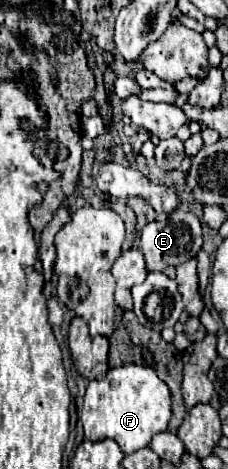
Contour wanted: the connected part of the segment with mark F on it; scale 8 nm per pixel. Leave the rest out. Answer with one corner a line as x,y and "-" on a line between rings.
124,365
110,369
104,379
94,379
86,387
82,425
88,441
114,439
122,453
134,453
150,445
150,439
168,427
170,389
150,367

